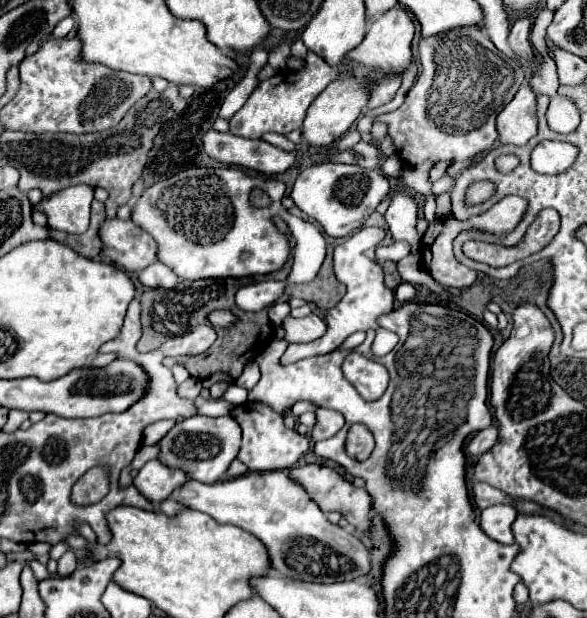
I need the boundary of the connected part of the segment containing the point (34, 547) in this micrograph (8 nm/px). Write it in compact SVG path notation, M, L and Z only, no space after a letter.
M31 543L29 545L29 551L35 555L35 559L39 563L47 563L49 561L49 551L51 551L51 545L49 543Z

